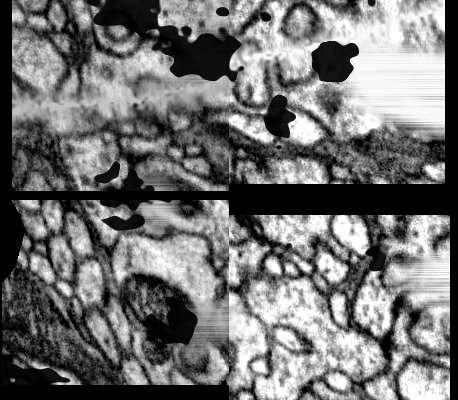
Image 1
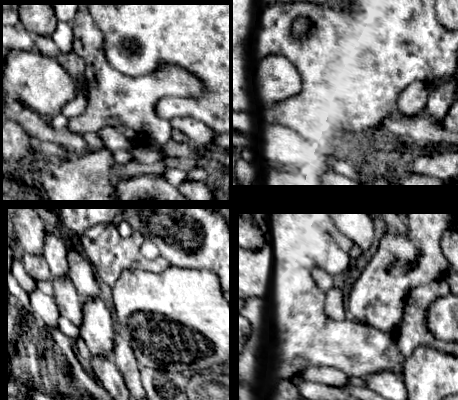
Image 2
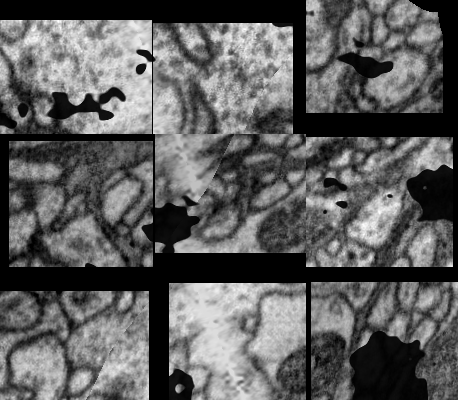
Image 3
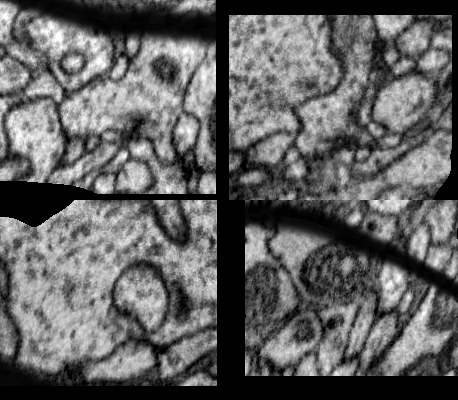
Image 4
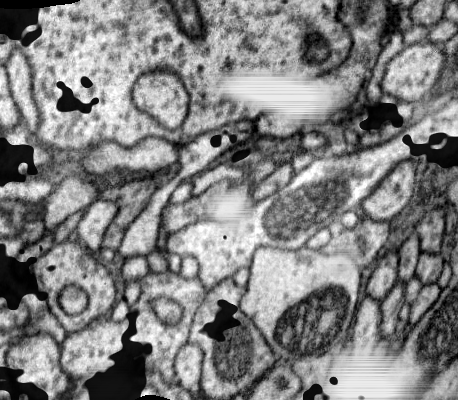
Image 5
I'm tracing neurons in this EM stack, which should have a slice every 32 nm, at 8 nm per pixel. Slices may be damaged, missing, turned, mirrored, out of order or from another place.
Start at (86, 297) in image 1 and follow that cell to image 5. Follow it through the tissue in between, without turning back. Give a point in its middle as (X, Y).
(363, 339)

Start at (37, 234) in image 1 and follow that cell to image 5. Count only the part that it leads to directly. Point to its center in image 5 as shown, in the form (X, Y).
(428, 269)

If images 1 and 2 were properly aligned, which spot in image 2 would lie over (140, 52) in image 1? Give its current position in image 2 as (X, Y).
(154, 72)

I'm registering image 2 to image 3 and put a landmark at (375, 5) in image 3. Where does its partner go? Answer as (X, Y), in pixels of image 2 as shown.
(67, 11)

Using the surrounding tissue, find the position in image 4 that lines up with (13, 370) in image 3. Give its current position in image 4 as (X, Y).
(7, 136)

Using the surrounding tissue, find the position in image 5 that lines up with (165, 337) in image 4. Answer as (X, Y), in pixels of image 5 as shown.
(184, 134)

